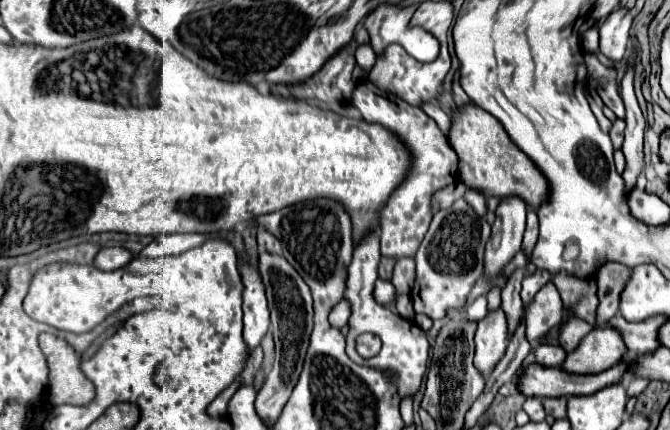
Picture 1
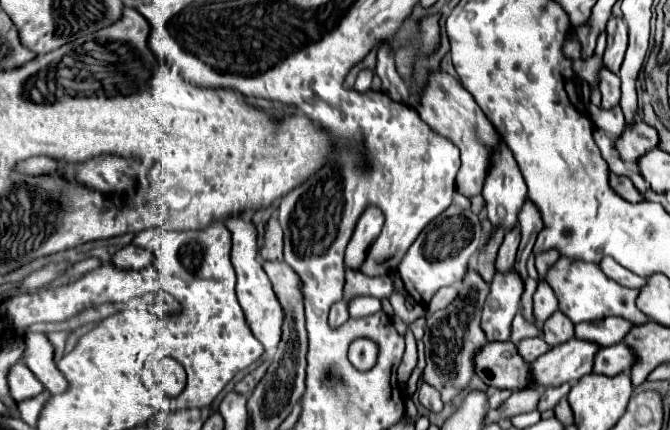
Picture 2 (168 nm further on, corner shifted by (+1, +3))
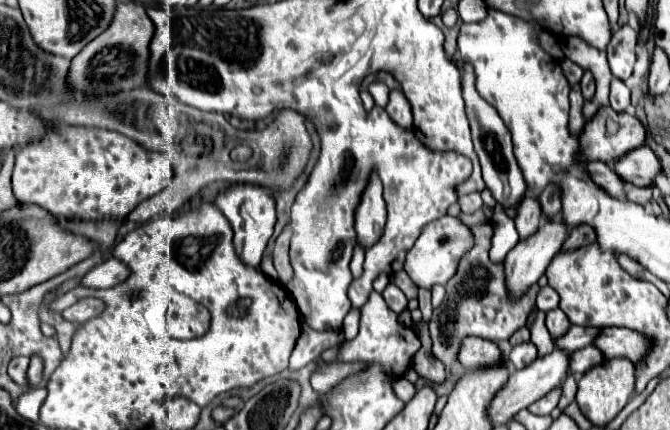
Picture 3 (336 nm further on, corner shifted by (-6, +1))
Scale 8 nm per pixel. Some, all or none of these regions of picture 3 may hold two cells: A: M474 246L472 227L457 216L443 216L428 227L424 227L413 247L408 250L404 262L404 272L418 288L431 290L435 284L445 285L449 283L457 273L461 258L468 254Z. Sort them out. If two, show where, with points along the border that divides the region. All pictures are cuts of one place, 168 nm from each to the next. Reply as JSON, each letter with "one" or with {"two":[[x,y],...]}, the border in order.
{"A":"one"}

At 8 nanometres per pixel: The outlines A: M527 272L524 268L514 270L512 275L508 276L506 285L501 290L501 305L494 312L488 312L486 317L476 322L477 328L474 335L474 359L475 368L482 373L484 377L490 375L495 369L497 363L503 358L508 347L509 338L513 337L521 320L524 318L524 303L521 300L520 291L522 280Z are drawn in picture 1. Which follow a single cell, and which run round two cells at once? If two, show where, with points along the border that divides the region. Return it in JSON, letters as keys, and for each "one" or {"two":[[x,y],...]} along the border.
{"A":{"two":[[500,308],[506,320],[508,338]]}}

